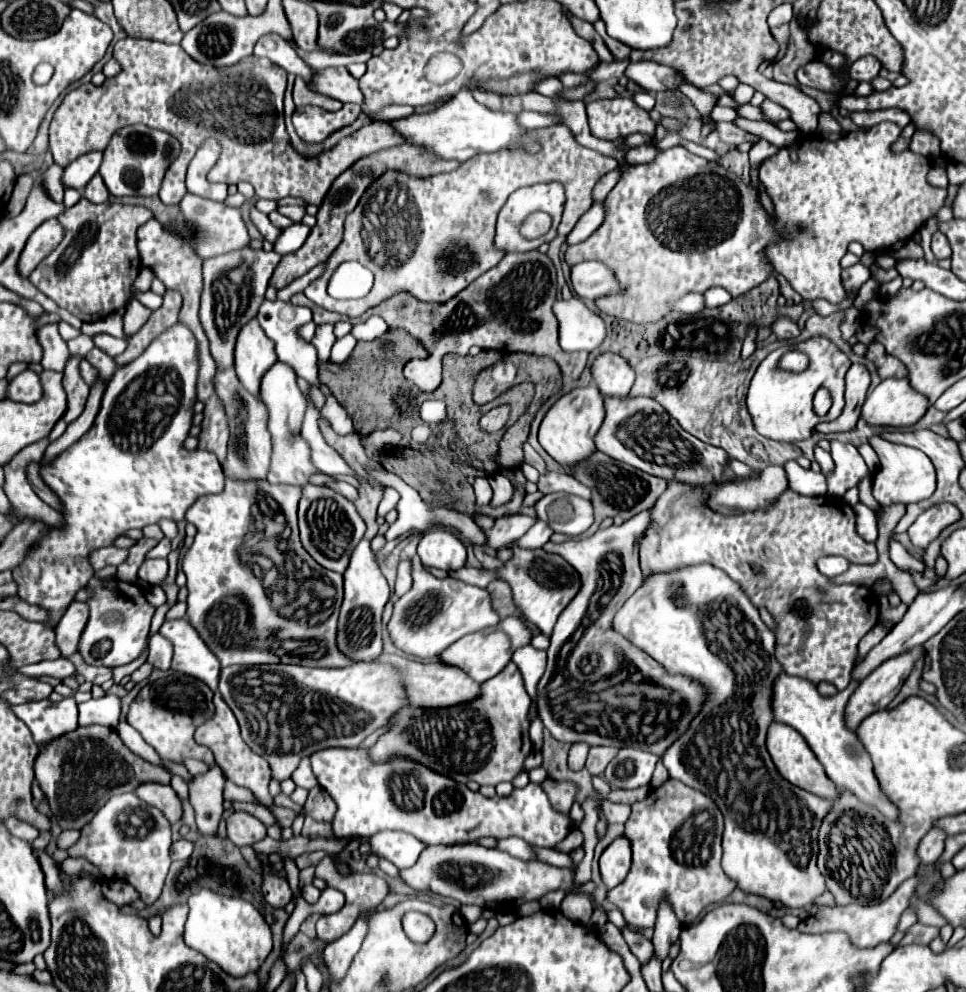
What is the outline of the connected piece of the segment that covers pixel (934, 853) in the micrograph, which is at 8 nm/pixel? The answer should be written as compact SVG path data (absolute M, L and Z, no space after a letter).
M931 829L917 847L917 857L923 865L935 863L939 859L939 855L943 853L943 833L935 833L935 829Z

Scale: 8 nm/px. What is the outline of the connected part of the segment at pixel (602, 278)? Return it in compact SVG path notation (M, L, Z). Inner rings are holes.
M583 261L579 265L573 265L571 283L577 297L591 301L623 291L623 285L615 277L615 271L599 261Z

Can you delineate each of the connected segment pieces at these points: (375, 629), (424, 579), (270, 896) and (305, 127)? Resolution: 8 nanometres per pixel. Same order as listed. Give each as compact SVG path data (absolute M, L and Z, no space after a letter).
M363 539L355 547L351 555L351 563L347 571L343 573L345 599L343 599L341 615L339 615L339 649L343 649L343 653L351 655L351 659L355 661L371 661L371 659L377 659L377 655L381 655L383 629L385 629L383 609L391 595L391 587L387 579L383 577L379 565L375 563L369 543L371 543L369 539Z
M413 559L413 587L405 593L393 609L393 617L387 623L393 643L407 655L421 659L439 657L443 649L453 645L467 633L475 633L501 623L499 613L491 605L491 593L487 589L467 585L459 579L445 577L437 579L423 569L423 565Z
M263 875L263 897L271 907L283 909L293 895L285 879L279 879L275 875Z
M343 105L343 109L331 113L321 107L297 107L293 113L293 127L305 143L323 143L329 135L345 125L351 125L363 109L359 105Z

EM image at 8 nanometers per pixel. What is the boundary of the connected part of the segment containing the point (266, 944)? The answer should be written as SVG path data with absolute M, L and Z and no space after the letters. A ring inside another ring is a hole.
M201 887L189 897L187 905L189 917L185 923L185 943L191 949L207 955L231 975L247 975L261 967L271 951L271 929L249 901Z

